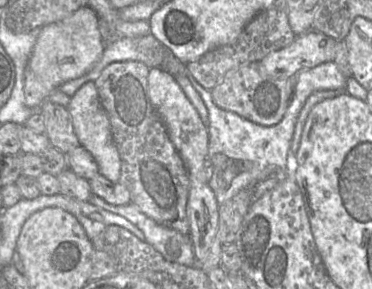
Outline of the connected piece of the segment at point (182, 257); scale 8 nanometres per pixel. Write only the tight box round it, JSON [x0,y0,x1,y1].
[89,195,196,266]

